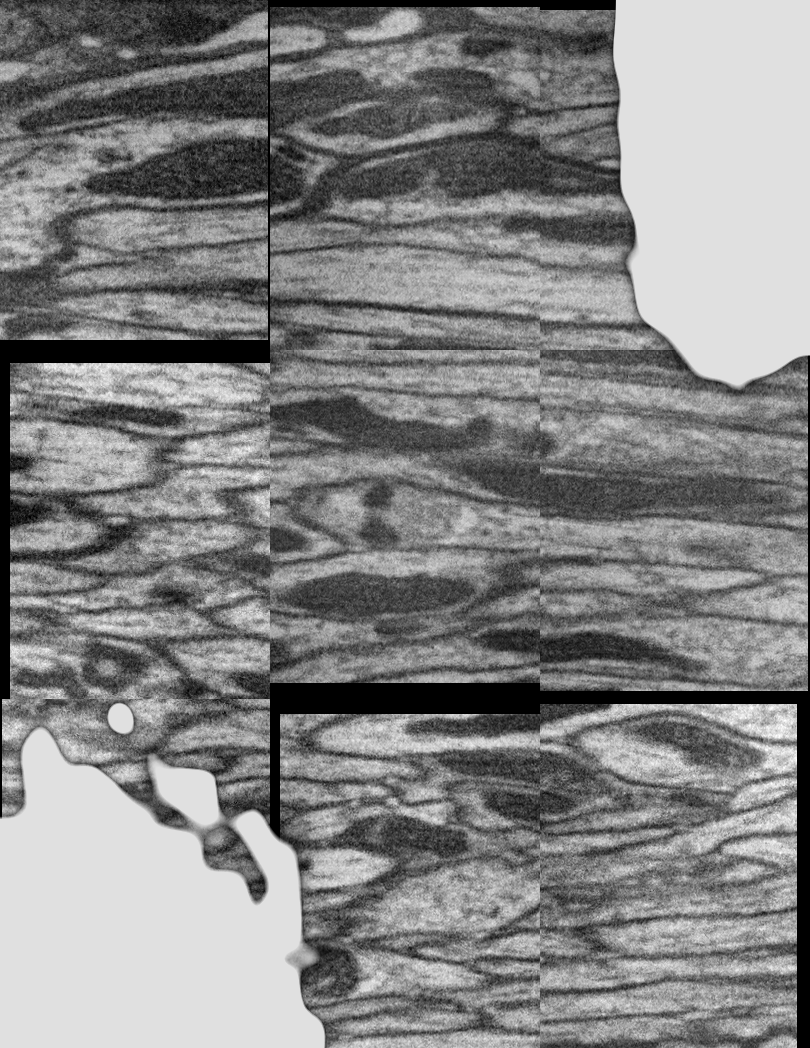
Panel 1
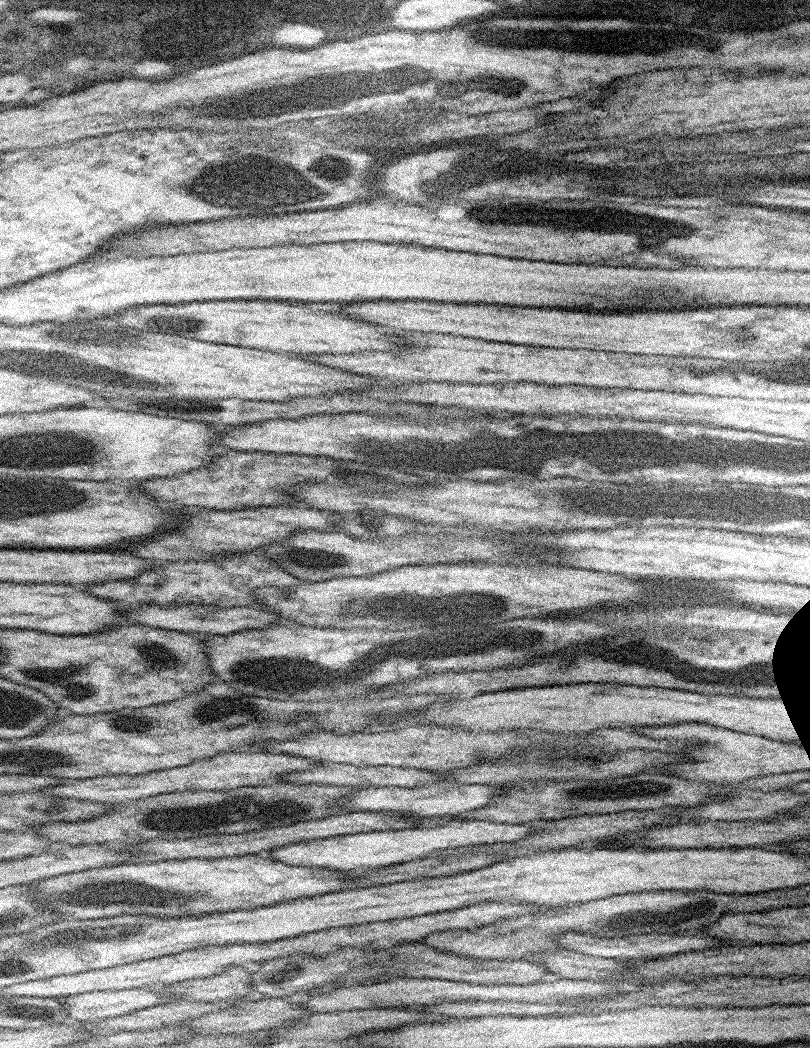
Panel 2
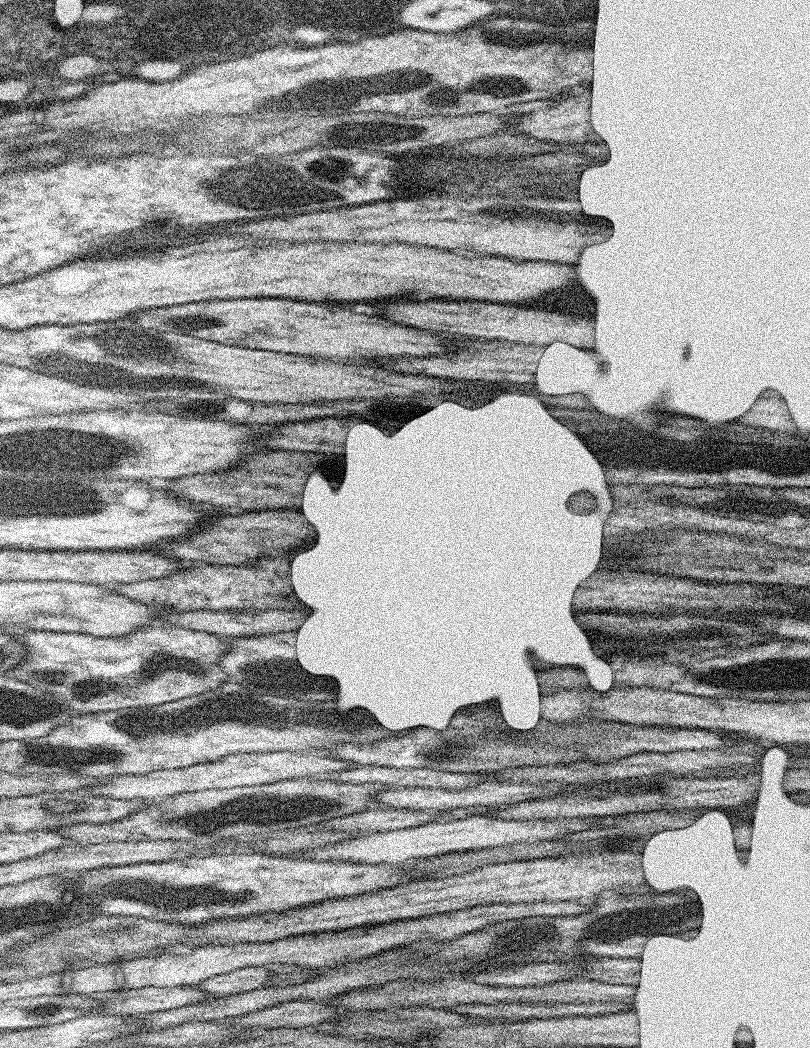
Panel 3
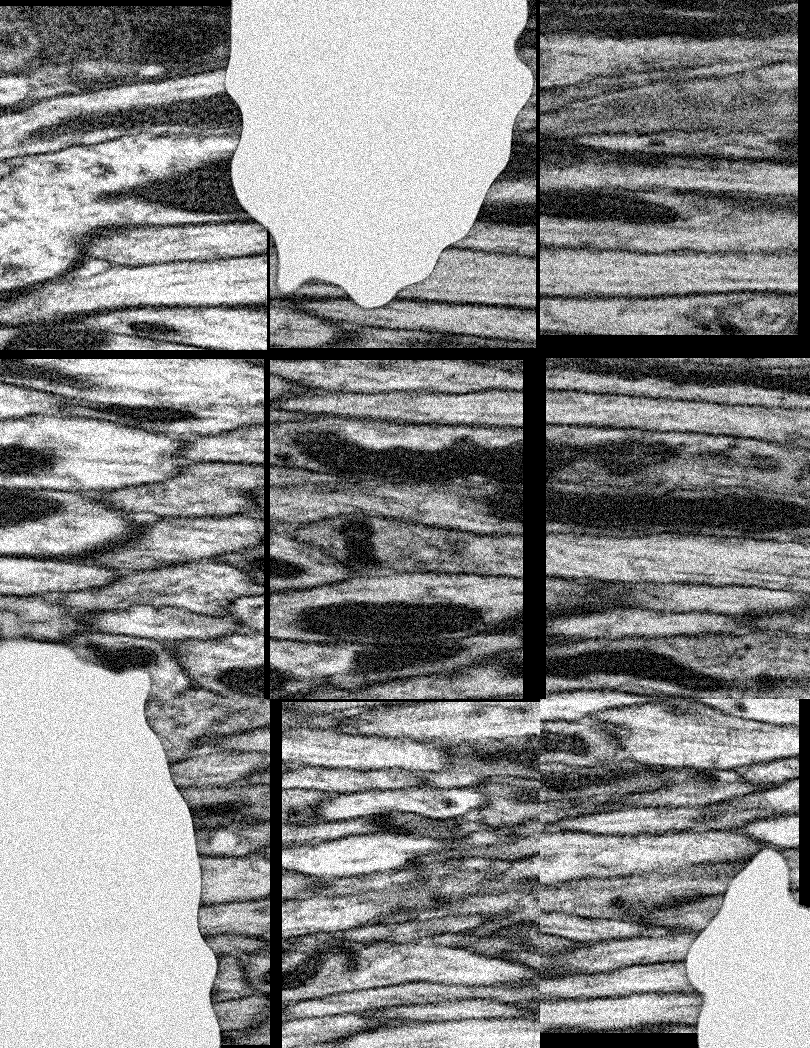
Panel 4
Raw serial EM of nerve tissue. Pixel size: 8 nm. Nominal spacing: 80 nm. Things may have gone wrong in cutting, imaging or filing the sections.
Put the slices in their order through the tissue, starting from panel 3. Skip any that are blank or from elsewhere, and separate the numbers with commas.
3, 2, 4, 1

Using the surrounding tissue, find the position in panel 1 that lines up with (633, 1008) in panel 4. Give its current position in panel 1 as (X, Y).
(631, 1029)

